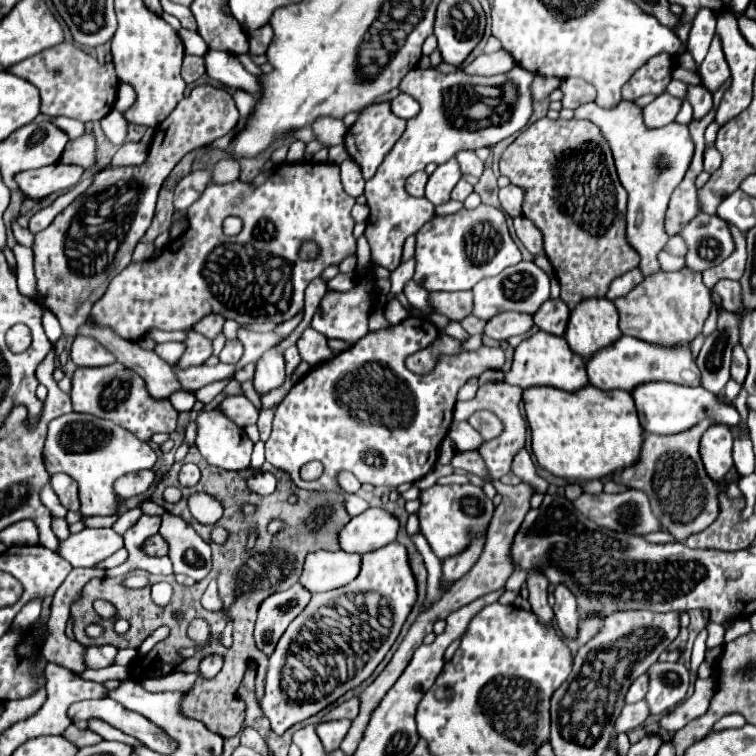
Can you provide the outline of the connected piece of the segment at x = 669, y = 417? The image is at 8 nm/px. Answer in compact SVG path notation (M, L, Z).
M648 382L648 384L632 390L632 396L634 396L636 408L638 408L640 424L646 434L662 434L662 436L680 434L680 432L696 426L704 418L710 418L714 424L728 424L728 426L734 426L740 420L734 406L722 404L718 400L718 396L704 390L702 386L688 388L688 386L668 384L668 382Z

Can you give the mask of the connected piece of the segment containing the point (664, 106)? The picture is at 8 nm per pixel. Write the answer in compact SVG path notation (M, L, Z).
M660 94L654 102L650 102L644 108L644 122L648 128L660 128L664 124L670 124L676 114L680 112L680 98L674 98L670 94Z

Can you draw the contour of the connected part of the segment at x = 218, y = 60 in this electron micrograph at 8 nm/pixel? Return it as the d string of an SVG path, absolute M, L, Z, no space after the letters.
M208 50L204 54L206 62L206 74L230 88L242 88L250 94L258 92L258 80L244 70L244 66L238 62L234 54L220 52L220 50Z

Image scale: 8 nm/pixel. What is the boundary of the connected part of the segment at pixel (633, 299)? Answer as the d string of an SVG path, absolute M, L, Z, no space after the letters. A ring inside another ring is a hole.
M690 268L678 272L656 272L632 288L626 298L616 298L614 306L620 314L622 334L670 346L692 342L694 336L702 332L702 324L710 312L710 290L702 284L702 276Z

